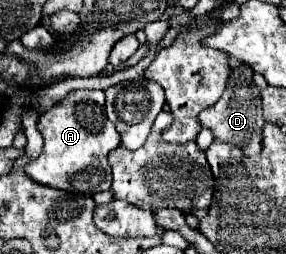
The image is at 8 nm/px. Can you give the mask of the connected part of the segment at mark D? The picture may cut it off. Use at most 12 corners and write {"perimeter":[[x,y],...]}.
{"perimeter":[[233,68],[219,102],[199,114],[219,142],[261,152],[261,96]]}

